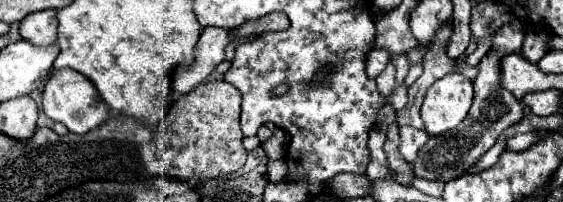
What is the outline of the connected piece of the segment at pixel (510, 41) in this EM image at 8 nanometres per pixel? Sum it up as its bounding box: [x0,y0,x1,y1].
[414,19,524,183]

